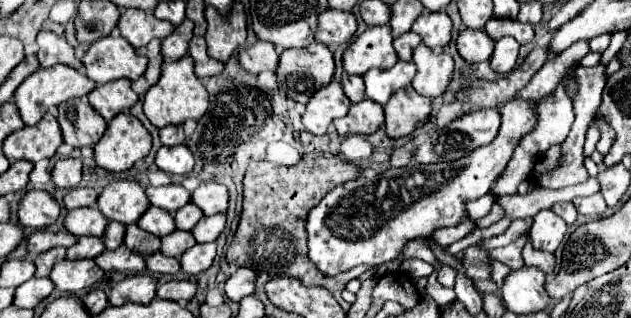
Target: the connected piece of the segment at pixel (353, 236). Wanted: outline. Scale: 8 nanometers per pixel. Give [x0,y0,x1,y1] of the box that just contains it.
[307,98,537,276]

